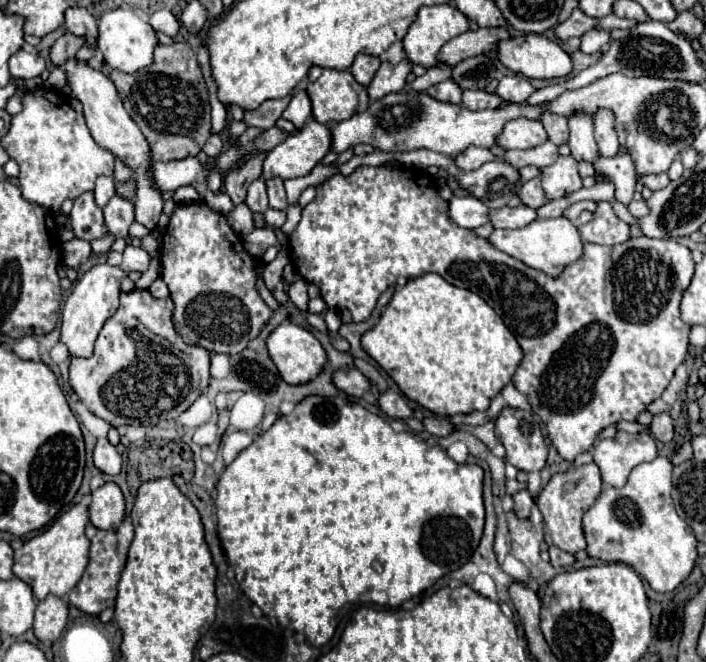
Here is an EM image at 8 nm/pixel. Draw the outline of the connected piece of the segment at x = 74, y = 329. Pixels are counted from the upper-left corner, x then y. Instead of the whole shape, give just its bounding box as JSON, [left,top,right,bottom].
[61,264,125,358]

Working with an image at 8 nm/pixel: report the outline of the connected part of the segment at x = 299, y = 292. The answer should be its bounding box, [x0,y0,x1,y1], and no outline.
[289,278,309,312]

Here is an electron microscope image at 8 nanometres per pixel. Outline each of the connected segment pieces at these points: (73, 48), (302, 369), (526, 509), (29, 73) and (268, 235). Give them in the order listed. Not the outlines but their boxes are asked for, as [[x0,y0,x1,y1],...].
[[49,34,83,66],[267,320,327,384],[513,490,535,518],[9,50,45,80],[245,228,277,258]]

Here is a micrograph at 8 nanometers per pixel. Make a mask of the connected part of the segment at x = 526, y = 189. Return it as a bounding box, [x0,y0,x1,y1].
[519,176,549,208]

